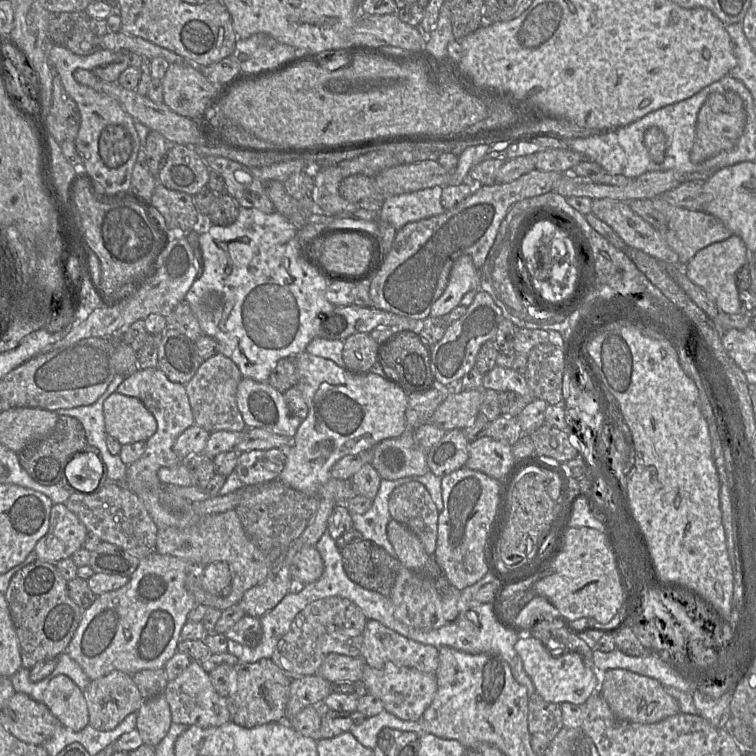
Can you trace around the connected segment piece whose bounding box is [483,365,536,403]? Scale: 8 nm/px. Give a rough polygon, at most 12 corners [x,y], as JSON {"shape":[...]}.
{"shape":[[496,365],[484,374],[483,388],[513,391],[536,399],[524,375]]}

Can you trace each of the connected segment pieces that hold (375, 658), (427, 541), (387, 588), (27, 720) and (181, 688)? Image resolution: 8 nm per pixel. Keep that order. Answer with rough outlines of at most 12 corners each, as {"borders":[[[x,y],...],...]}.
{"borders":[[[367,619],[361,657],[436,673],[439,650]],[[418,481],[390,494],[392,519],[434,556],[439,511]],[[362,539],[340,550],[347,576],[389,597],[400,562]],[[22,692],[2,707],[17,739],[43,745],[61,725]],[[193,661],[163,694],[173,723],[231,721],[229,699]]]}

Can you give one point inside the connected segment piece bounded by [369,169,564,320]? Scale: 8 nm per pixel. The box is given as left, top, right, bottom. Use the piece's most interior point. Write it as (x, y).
(415, 273)

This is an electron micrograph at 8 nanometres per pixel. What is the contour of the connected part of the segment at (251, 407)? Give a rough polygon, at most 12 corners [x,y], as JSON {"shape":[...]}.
{"shape":[[243,377],[236,402],[247,428],[293,438],[302,422],[284,393]]}

